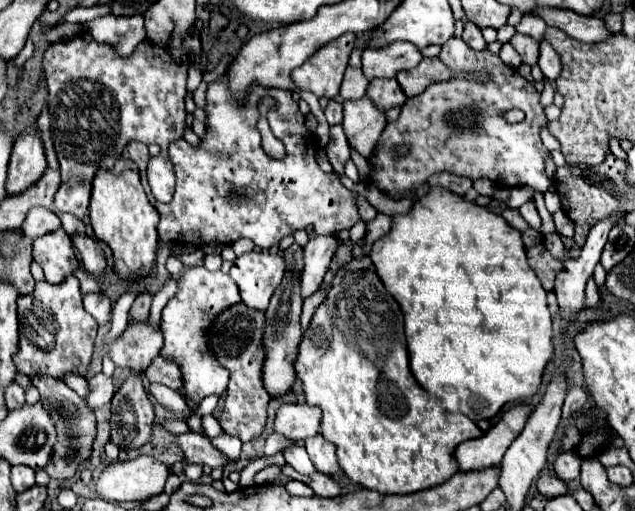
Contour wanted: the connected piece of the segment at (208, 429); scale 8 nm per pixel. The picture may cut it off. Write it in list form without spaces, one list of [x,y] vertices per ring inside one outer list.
[[[211,414],[202,417],[202,425],[209,438],[214,438],[222,432],[219,422]]]

